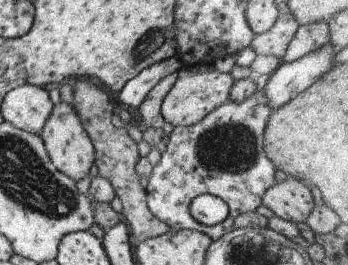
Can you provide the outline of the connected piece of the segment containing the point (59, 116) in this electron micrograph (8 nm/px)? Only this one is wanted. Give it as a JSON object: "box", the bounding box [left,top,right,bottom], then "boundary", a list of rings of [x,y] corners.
{"box":[39,101,96,182],"boundary":[[[63,101],[54,105],[39,134],[51,161],[61,173],[68,175],[76,182],[89,173],[96,158],[96,149],[73,105]]]}

